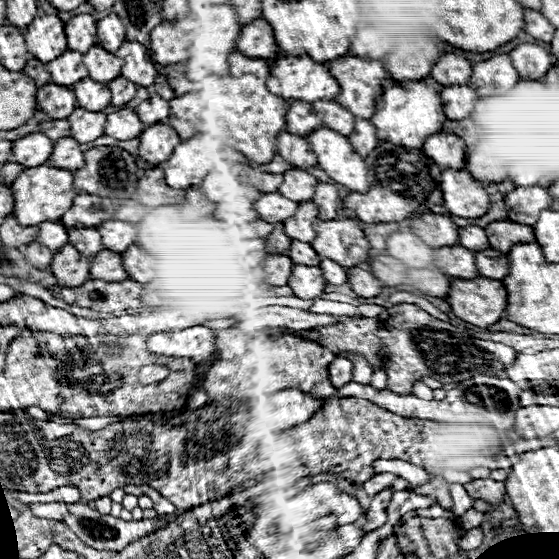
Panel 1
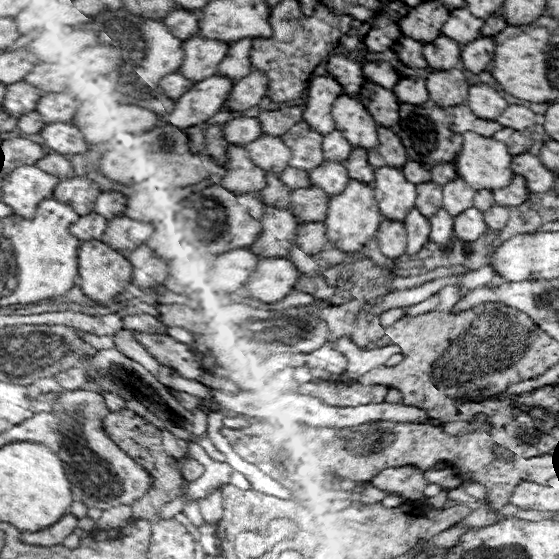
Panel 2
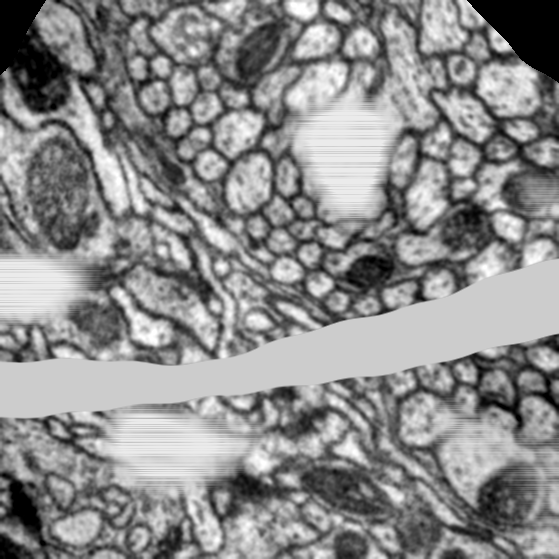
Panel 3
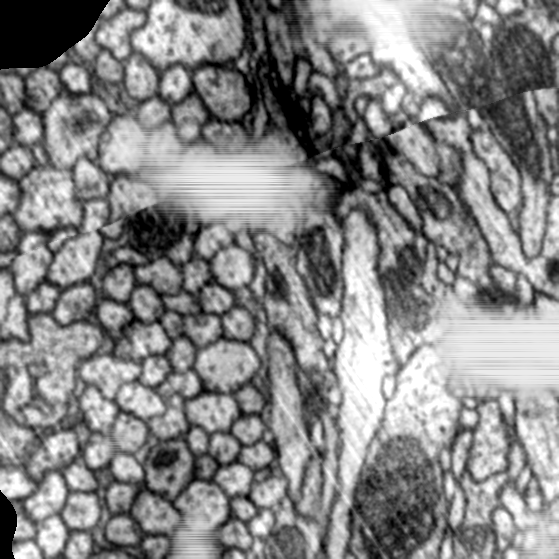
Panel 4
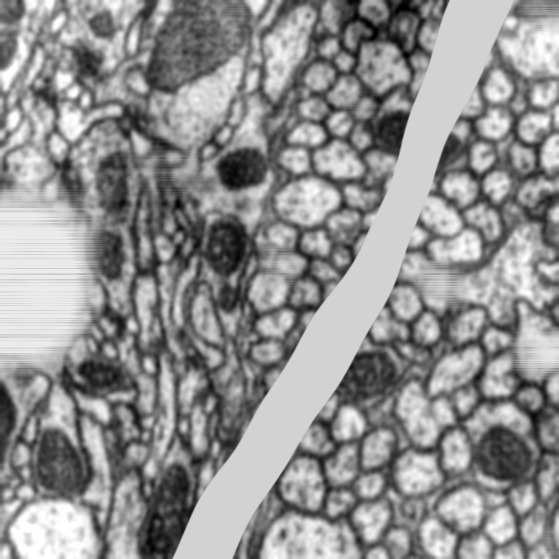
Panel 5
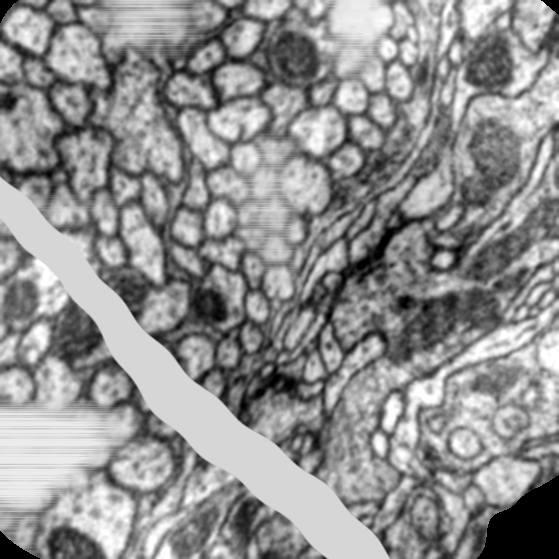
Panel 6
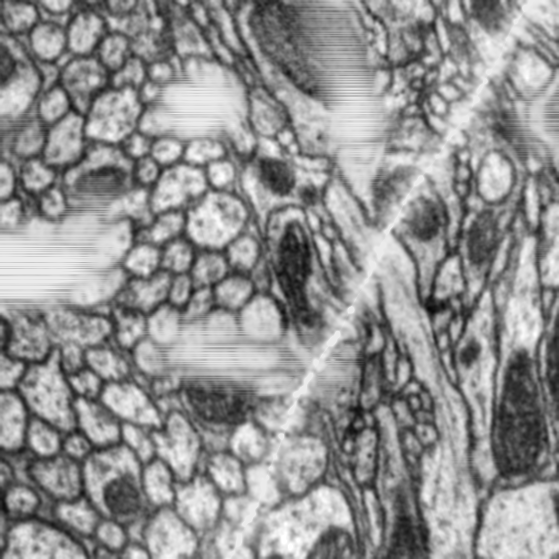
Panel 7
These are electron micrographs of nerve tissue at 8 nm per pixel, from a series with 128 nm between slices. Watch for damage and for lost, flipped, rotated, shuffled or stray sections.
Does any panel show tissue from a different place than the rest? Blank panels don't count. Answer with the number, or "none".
none

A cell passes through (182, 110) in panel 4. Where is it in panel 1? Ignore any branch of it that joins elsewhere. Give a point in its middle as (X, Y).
(457, 262)

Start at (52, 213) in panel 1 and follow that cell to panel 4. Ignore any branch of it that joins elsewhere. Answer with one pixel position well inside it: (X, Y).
(203, 507)

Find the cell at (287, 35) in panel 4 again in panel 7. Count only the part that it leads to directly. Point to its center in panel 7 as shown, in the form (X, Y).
(366, 453)

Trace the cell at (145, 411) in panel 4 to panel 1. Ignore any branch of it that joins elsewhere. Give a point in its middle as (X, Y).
(191, 161)

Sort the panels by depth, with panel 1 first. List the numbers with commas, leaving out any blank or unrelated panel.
1, 6, 3, 2, 5, 7, 4

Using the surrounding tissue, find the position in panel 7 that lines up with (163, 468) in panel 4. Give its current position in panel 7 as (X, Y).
(90, 179)

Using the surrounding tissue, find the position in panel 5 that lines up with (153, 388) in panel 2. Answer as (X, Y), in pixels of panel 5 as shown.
(159, 404)

